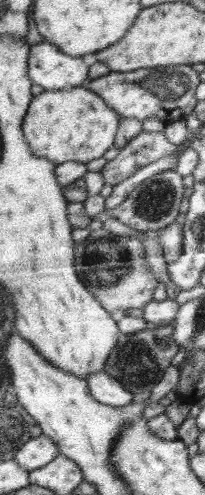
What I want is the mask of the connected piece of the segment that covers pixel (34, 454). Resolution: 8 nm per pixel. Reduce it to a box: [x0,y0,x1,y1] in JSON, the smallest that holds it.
[17,434,62,472]

